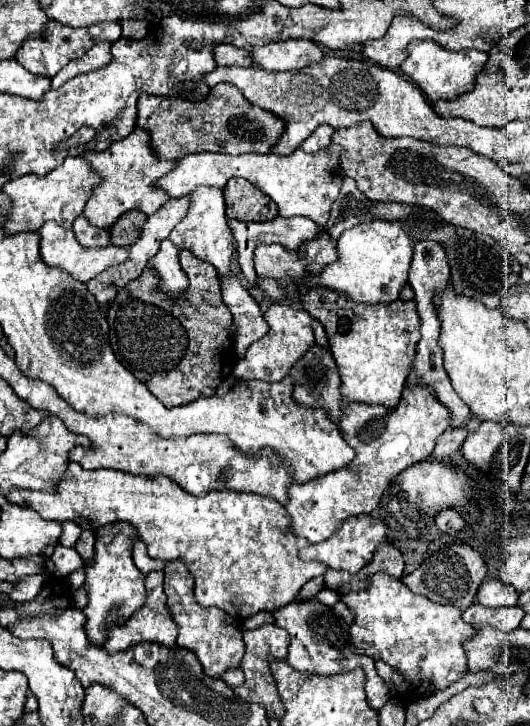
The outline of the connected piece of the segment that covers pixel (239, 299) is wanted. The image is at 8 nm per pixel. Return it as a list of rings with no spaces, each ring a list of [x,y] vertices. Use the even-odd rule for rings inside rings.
[[[234,274],[226,278],[224,288],[222,288],[222,298],[224,298],[224,304],[230,308],[234,322],[238,326],[236,356],[242,358],[246,348],[268,332],[268,324],[264,320],[264,314],[258,302],[248,294],[248,290],[240,286]]]

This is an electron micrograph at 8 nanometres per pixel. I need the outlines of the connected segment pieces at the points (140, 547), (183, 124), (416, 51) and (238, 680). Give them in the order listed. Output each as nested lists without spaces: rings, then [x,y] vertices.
[[[136,540],[136,542],[134,542],[134,564],[138,566],[138,570],[140,570],[142,574],[150,574],[152,570],[164,570],[164,566],[166,566],[166,562],[162,562],[162,560],[152,560],[152,558],[148,556],[146,546],[144,546],[142,540]]]
[[[220,84],[210,90],[206,100],[192,104],[182,98],[142,94],[138,100],[138,122],[152,136],[152,148],[162,160],[180,160],[194,152],[224,154],[272,154],[272,142],[284,134],[284,122],[268,110],[252,106],[236,86]]]
[[[420,40],[420,42],[412,42],[408,46],[408,58],[402,62],[400,70],[416,82],[416,86],[428,96],[430,102],[436,100],[452,100],[458,98],[460,94],[466,94],[472,90],[472,86],[476,86],[476,76],[482,70],[482,66],[488,60],[486,52],[480,50],[462,50],[462,52],[454,52],[448,50],[432,40]]]
[[[238,668],[238,670],[228,670],[228,672],[224,672],[224,676],[220,676],[220,680],[224,680],[228,686],[240,686],[242,682],[244,682],[244,674],[242,674],[242,670]]]

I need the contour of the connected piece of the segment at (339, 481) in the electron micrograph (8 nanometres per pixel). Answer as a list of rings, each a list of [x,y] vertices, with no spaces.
[[[314,344],[312,350],[296,362],[296,366],[292,366],[288,376],[294,380],[292,398],[296,404],[322,408],[356,452],[348,468],[344,466],[342,470],[328,472],[312,482],[290,486],[290,502],[286,504],[286,510],[292,516],[292,532],[306,538],[310,544],[330,538],[348,518],[358,518],[366,512],[370,514],[400,470],[428,460],[436,446],[436,438],[452,424],[448,408],[440,406],[440,402],[436,402],[436,398],[432,398],[432,394],[428,394],[422,386],[404,386],[402,398],[392,410],[384,406],[346,402],[340,396],[340,374],[332,352],[318,344]]]

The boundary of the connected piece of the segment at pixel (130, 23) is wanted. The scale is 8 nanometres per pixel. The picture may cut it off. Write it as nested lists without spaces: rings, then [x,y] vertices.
[[[122,20],[122,36],[124,38],[144,38],[148,34],[148,22],[146,20]]]

